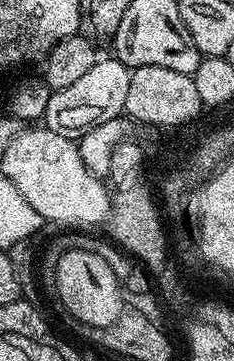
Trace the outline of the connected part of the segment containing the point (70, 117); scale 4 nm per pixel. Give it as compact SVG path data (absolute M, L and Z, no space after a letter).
M99 58L98 63L86 70L75 83L50 92L44 116L46 130L74 137L83 131L92 130L96 125L104 125L104 121L119 118L126 110L124 97L128 97L130 73L131 68L125 67L119 59Z

